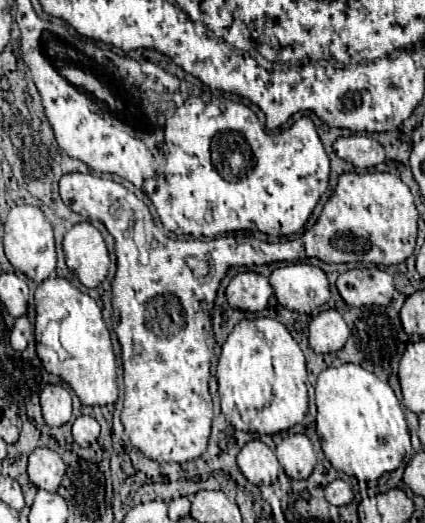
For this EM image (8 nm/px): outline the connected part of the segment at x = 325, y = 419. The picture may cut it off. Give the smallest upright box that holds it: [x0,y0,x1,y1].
[315,363,409,481]

